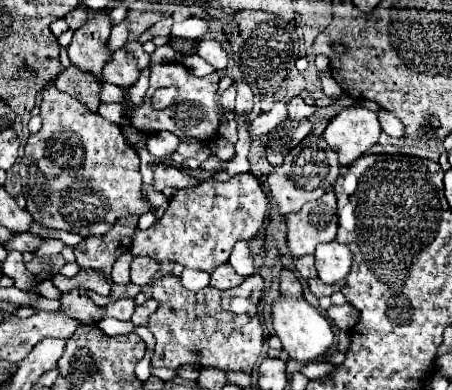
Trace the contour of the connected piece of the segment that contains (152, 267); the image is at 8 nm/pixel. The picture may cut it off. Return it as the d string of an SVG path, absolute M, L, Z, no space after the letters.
M134 257L132 259L132 265L130 265L132 283L136 283L140 287L150 283L158 271L160 271L160 265L148 257Z

